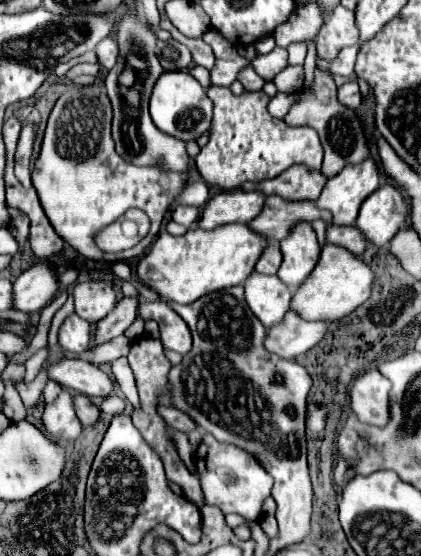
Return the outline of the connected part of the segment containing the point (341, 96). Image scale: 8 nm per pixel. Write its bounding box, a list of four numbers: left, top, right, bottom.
[338,82,362,108]

